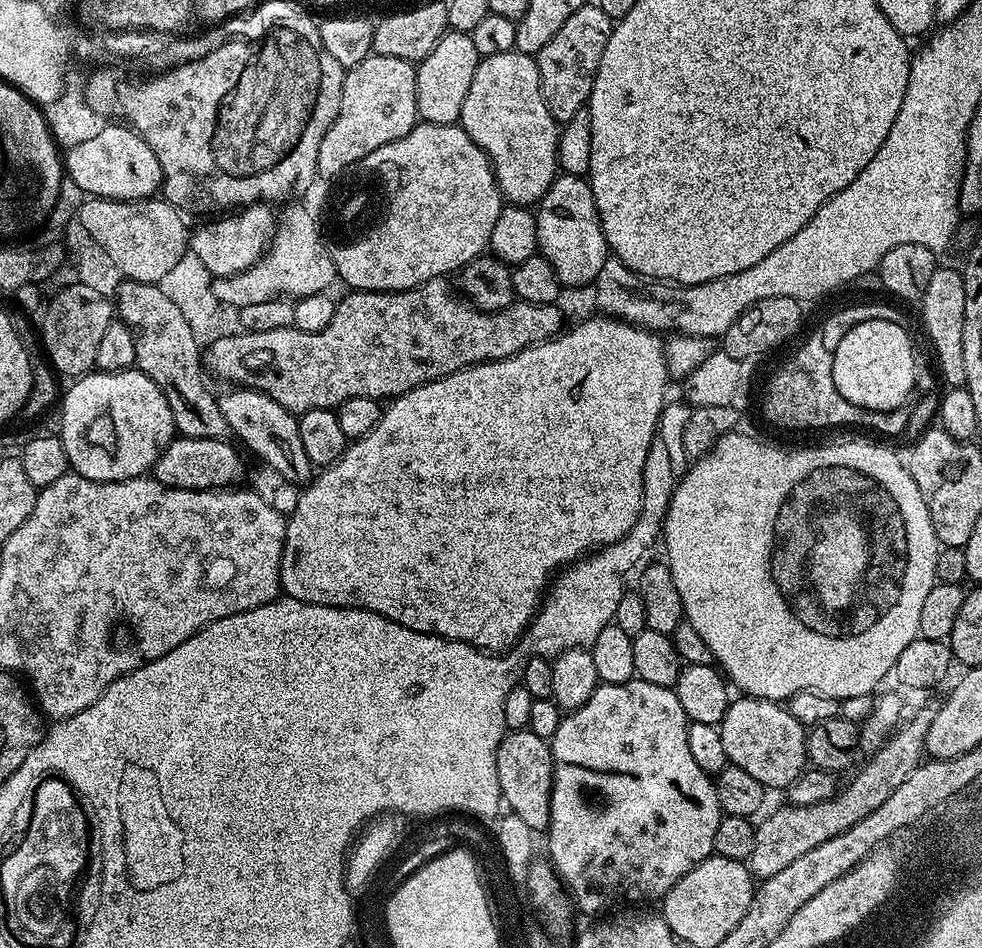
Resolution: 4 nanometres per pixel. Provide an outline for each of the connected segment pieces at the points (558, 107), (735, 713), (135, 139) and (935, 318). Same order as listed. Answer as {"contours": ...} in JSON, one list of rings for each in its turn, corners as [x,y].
{"contours":[[[[589,2],[574,10],[574,14],[562,22],[562,30],[558,30],[558,34],[554,34],[554,38],[550,38],[550,42],[546,42],[546,46],[536,53],[540,89],[556,121],[574,118],[578,110],[586,107],[594,86],[598,62],[602,62],[602,50],[606,50],[606,42],[610,42],[613,27],[614,21],[600,9],[599,3]]],[[[741,695],[739,699],[733,699],[729,703],[726,714],[718,726],[722,734],[722,746],[726,746],[728,763],[742,766],[742,770],[747,770],[752,777],[758,778],[758,782],[762,782],[765,789],[787,789],[806,768],[808,760],[806,729],[789,714],[787,707],[781,706],[777,701],[756,700],[752,696],[745,695]]],[[[120,124],[98,129],[81,144],[73,143],[67,149],[68,156],[66,152],[66,176],[76,182],[85,194],[93,197],[108,200],[144,200],[155,197],[164,182],[162,166],[158,166],[154,150],[150,150],[140,133]]],[[[937,266],[926,282],[924,295],[918,301],[920,316],[924,319],[924,332],[936,351],[936,364],[944,375],[945,385],[960,386],[966,378],[966,354],[964,353],[964,307],[966,306],[966,286],[964,273],[959,267]]]]}

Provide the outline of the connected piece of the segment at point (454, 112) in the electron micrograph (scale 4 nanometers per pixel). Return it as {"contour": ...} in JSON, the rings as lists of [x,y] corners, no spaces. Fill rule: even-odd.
{"contour":[[[445,32],[438,46],[415,65],[417,117],[426,124],[457,123],[462,114],[462,102],[466,102],[466,94],[470,94],[470,82],[474,82],[474,70],[478,70],[481,59],[469,33]]]}

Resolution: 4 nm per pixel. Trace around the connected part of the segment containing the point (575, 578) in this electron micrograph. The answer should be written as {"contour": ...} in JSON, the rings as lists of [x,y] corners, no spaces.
{"contour":[[[680,398],[674,401],[673,404],[672,401],[665,403],[662,414],[660,415],[658,438],[652,441],[650,450],[646,450],[646,466],[642,470],[642,506],[644,509],[640,512],[638,522],[634,522],[632,529],[621,540],[585,555],[574,564],[567,565],[551,581],[550,587],[547,589],[546,595],[540,605],[539,612],[532,617],[532,622],[528,625],[527,632],[524,633],[522,639],[519,641],[518,648],[521,648],[524,652],[528,652],[524,654],[527,654],[529,657],[542,656],[545,658],[554,658],[558,654],[565,652],[567,648],[591,646],[594,638],[598,638],[598,634],[602,634],[602,630],[606,625],[615,621],[618,602],[622,602],[626,591],[626,585],[624,583],[628,580],[628,571],[636,563],[639,565],[645,559],[643,556],[655,544],[657,547],[664,530],[666,510],[670,506],[672,492],[676,489],[678,474],[683,473],[689,467],[690,459],[685,449],[685,429],[687,422],[690,421],[692,411],[693,409]]]}

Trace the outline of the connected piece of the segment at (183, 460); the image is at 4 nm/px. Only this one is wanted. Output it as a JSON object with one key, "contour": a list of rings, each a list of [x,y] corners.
{"contour":[[[177,435],[158,458],[154,478],[168,488],[185,488],[191,492],[231,489],[239,485],[236,483],[244,476],[244,460],[240,457],[241,449],[235,443],[232,443],[233,445],[228,443],[227,439],[215,440]]]}

